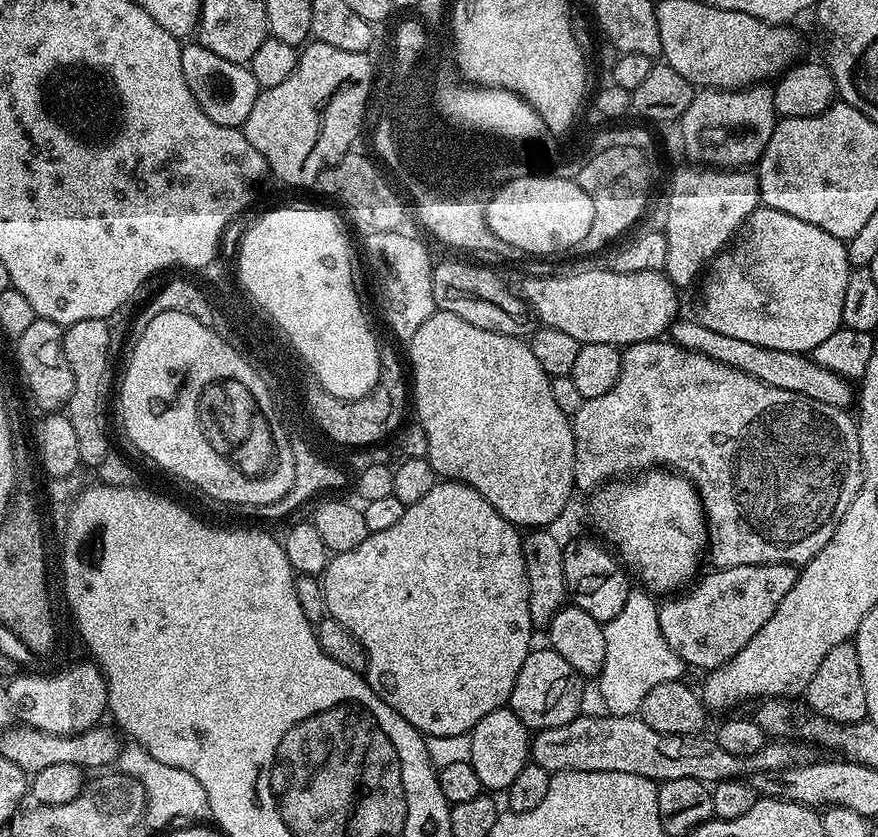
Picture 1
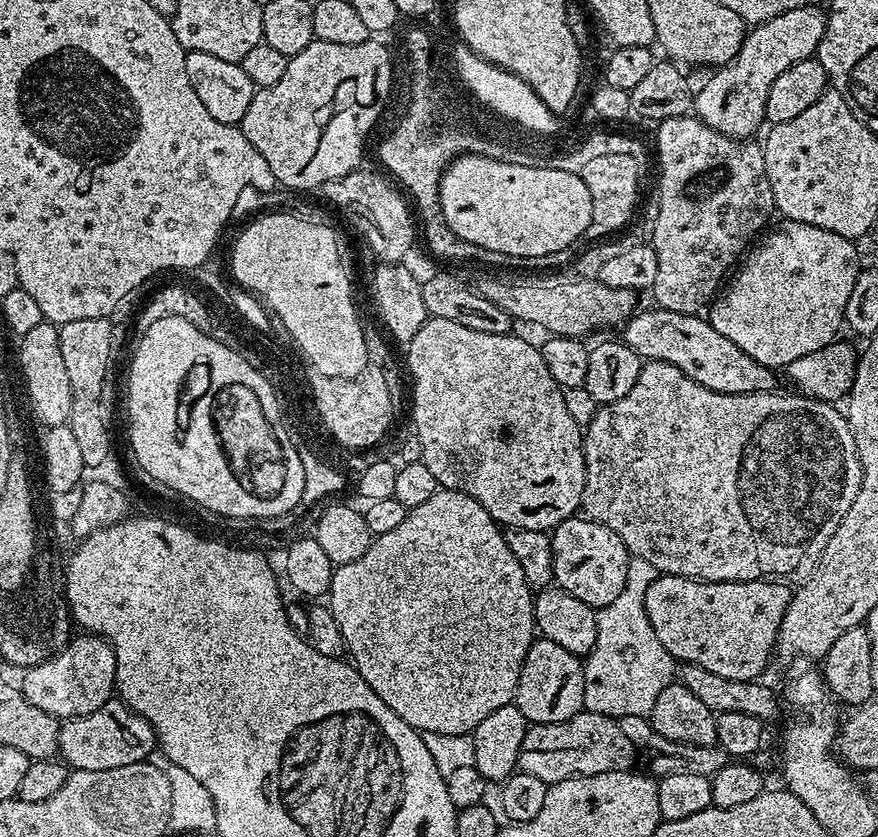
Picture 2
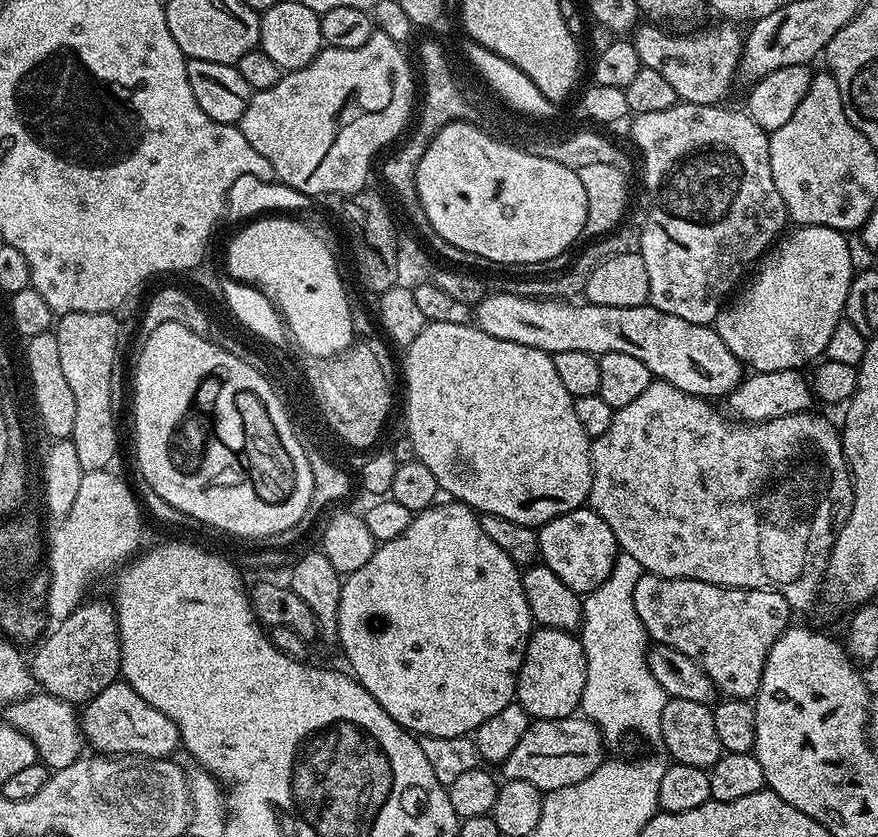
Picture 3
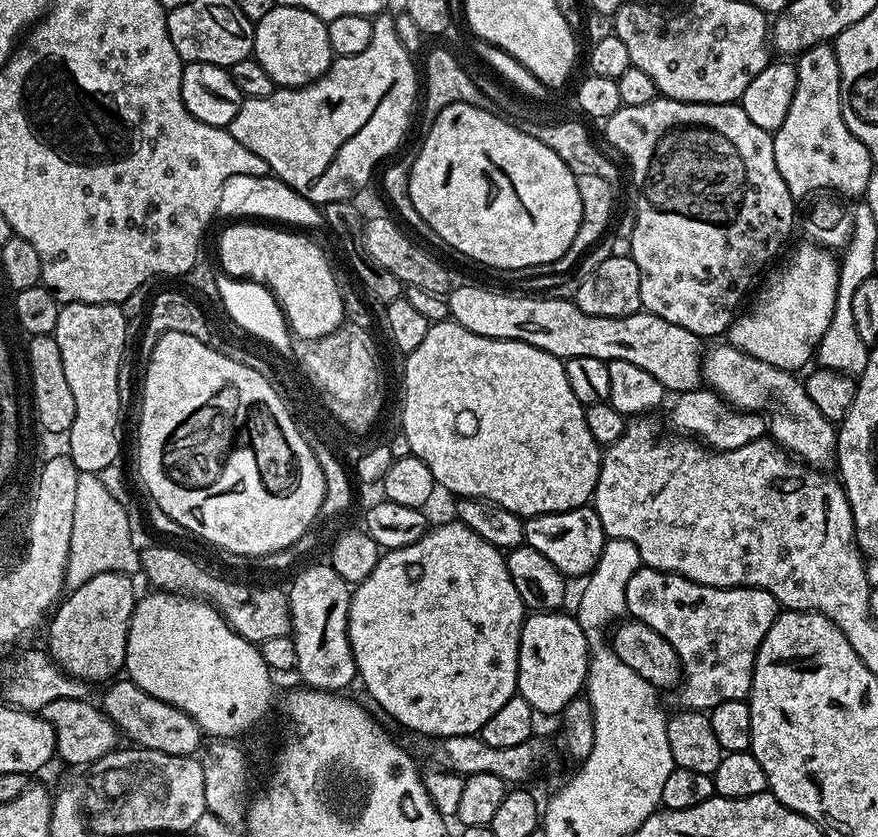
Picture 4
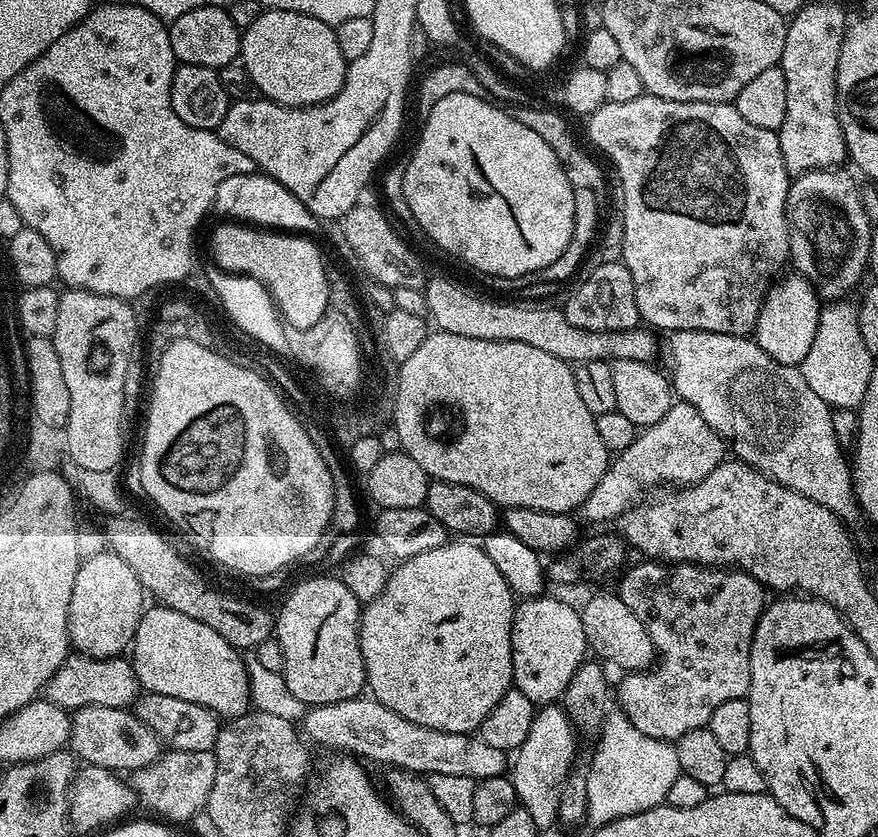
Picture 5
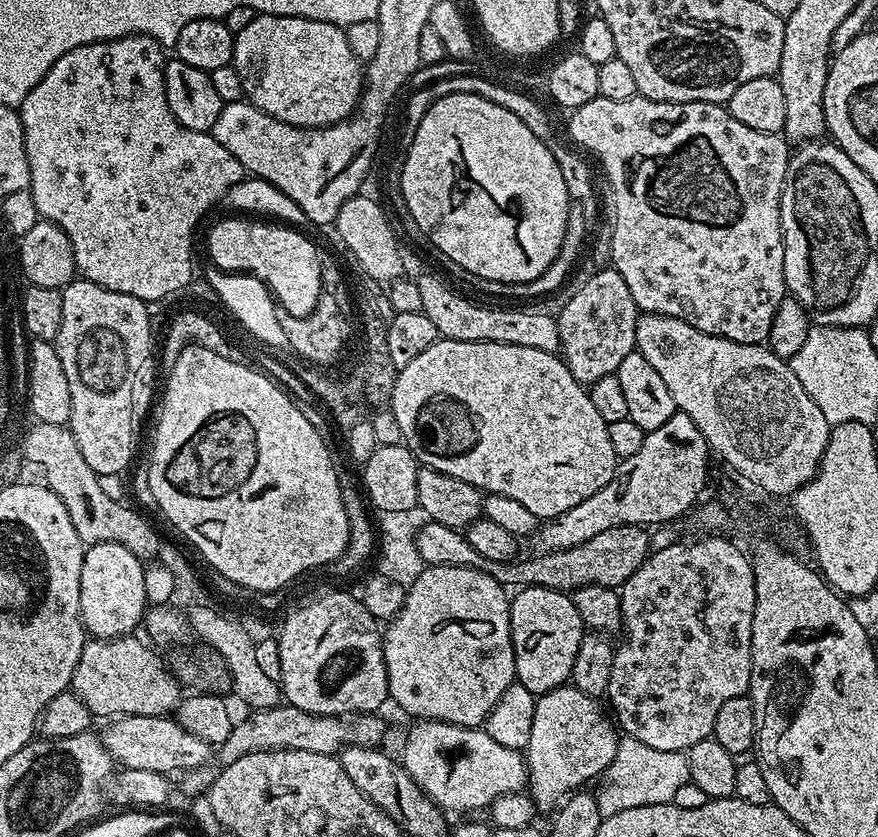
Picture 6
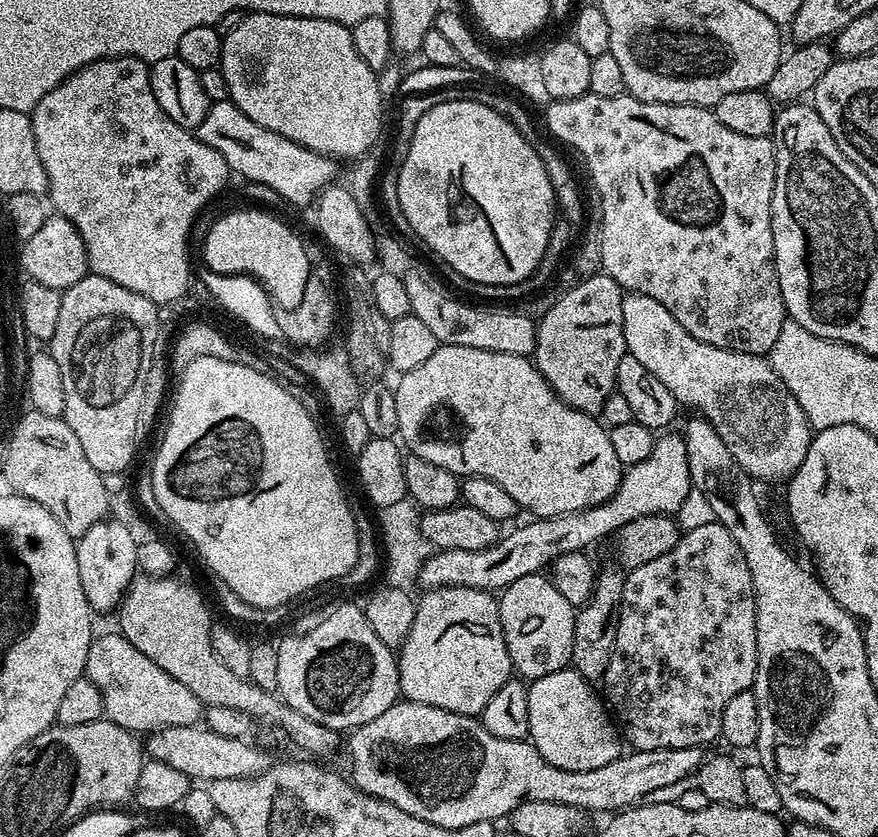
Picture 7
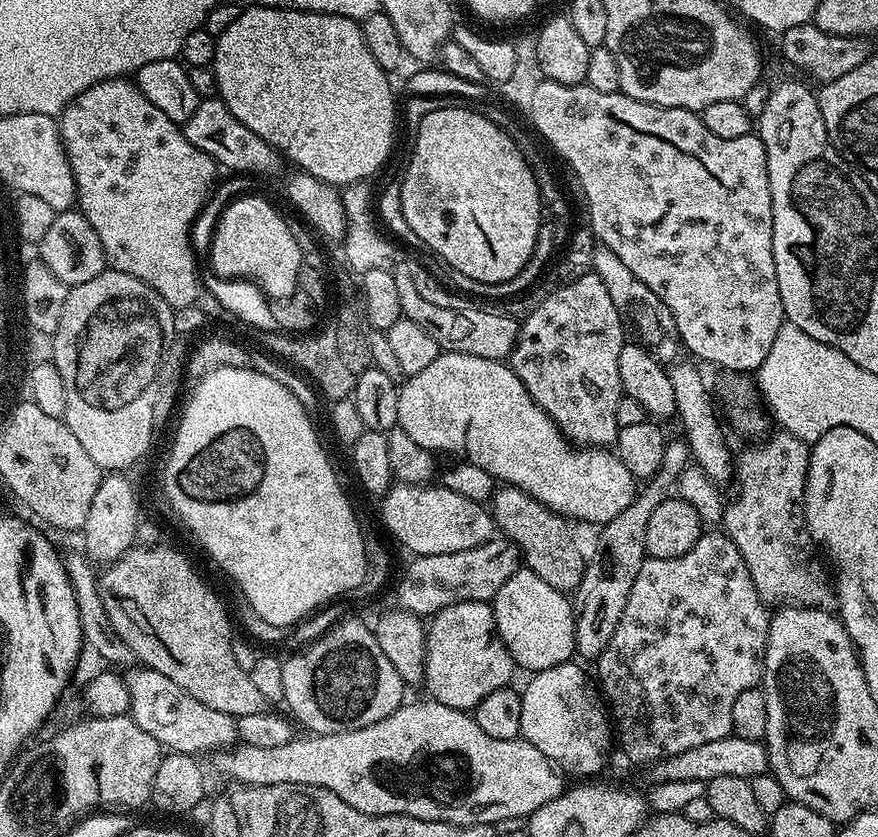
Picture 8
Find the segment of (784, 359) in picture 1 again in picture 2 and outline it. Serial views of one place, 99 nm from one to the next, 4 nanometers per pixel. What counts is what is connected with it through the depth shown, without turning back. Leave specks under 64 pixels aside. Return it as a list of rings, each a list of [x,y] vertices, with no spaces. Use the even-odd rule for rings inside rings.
[[[659,306],[651,307],[645,312],[637,311],[622,328],[623,343],[633,348],[637,356],[645,361],[670,362],[670,366],[678,366],[682,374],[694,378],[694,382],[722,394],[737,396],[751,392],[777,391],[777,373],[754,362],[754,358],[734,346],[730,338],[718,334],[718,330],[714,330],[712,323],[703,315],[678,314]]]

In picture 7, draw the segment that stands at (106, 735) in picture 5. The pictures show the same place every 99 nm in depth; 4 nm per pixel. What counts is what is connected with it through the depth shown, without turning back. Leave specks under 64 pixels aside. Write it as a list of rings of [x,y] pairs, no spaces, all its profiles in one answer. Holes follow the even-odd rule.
[[[195,724],[159,728],[147,740],[146,752],[151,759],[166,762],[166,766],[174,766],[174,770],[182,770],[182,774],[186,774],[192,782],[211,782],[222,778],[248,780],[251,776],[260,776],[274,763],[270,753],[247,744],[247,739],[226,738],[222,734],[214,734],[206,726]]]

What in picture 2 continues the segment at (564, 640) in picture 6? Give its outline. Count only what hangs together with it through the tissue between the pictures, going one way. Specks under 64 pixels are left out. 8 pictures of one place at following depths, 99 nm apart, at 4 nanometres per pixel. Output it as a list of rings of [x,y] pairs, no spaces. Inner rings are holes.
[[[543,638],[533,639],[516,687],[515,706],[534,724],[553,724],[574,718],[584,707],[584,666],[581,657]]]

